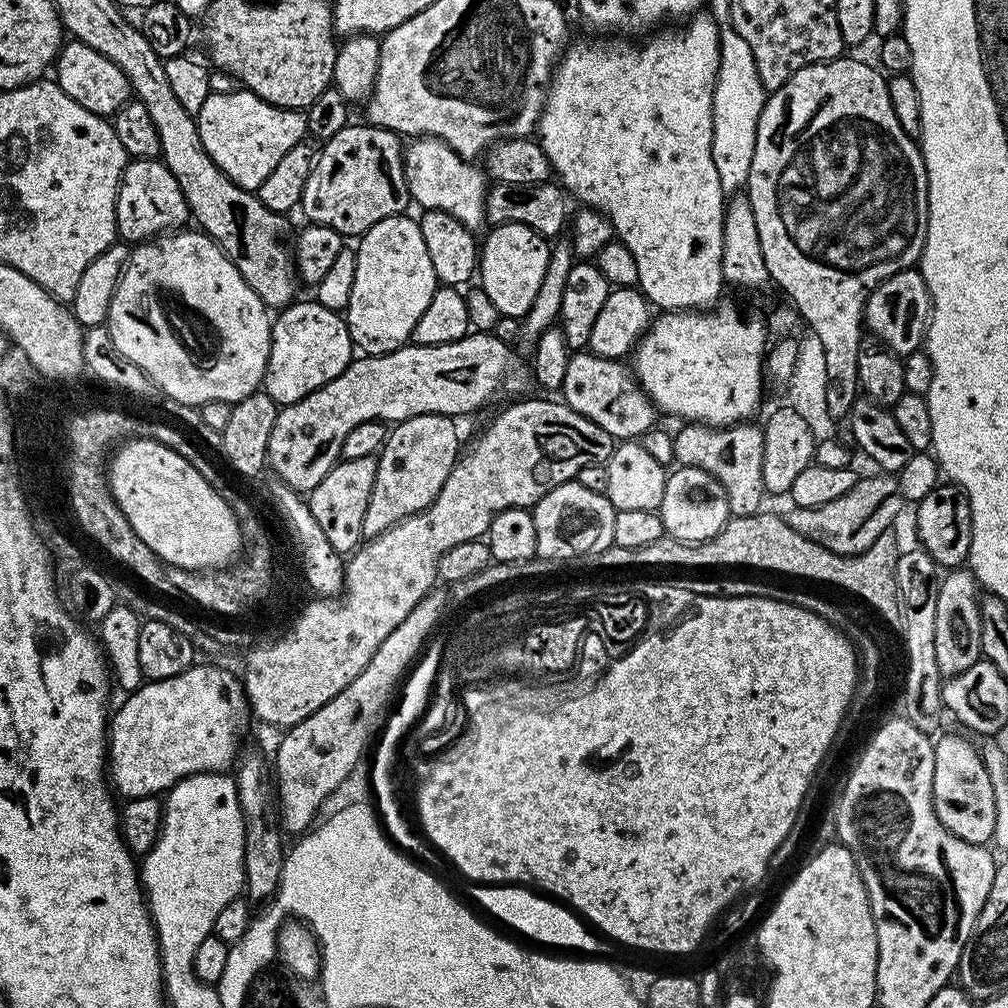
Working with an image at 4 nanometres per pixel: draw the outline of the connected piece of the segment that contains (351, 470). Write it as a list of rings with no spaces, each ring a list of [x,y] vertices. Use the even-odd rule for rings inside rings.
[[[376,456],[357,460],[340,460],[310,493],[312,513],[314,518],[318,518],[318,526],[326,530],[326,538],[330,538],[330,546],[334,546],[334,550],[342,554],[355,552],[361,543],[362,518],[366,518],[370,490],[374,490],[376,462]]]

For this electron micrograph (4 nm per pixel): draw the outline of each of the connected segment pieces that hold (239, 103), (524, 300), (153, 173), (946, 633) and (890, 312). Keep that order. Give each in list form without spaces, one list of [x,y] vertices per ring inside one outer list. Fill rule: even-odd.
[[[213,90],[206,98],[206,102],[202,102],[202,110],[194,113],[196,129],[202,138],[202,146],[206,150],[206,154],[210,154],[213,162],[239,188],[259,190],[262,182],[266,182],[266,178],[270,178],[274,166],[278,166],[278,162],[285,156],[286,150],[290,150],[290,146],[298,146],[298,142],[305,139],[308,131],[307,118],[303,111],[294,108],[279,108],[262,98],[258,98],[253,92],[239,91],[220,92],[220,90]]]
[[[498,224],[478,248],[478,284],[490,294],[490,302],[498,306],[501,316],[522,318],[530,310],[542,277],[546,274],[546,262],[550,244],[530,226]]]
[[[132,158],[124,167],[116,195],[116,230],[124,242],[143,242],[157,234],[180,230],[189,223],[188,203],[178,186],[178,178],[160,158]]]
[[[951,569],[939,581],[934,650],[941,677],[957,676],[983,657],[981,650],[980,587],[971,569]]]
[[[915,267],[904,268],[898,274],[886,278],[864,303],[864,324],[867,331],[869,328],[883,347],[901,358],[921,351],[931,314],[932,296],[928,293],[922,274]]]

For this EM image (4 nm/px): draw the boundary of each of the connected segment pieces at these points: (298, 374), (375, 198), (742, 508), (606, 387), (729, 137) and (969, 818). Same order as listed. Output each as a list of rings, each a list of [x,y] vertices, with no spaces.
[[[315,298],[297,299],[277,316],[280,317],[275,317],[272,320],[270,358],[264,371],[262,388],[277,406],[285,406],[297,403],[299,400],[306,398],[312,391],[318,391],[324,384],[338,378],[354,359],[354,345],[347,319],[341,313],[322,306]]]
[[[352,122],[323,141],[299,202],[299,207],[309,216],[307,219],[338,230],[345,238],[359,238],[370,226],[382,222],[382,218],[403,213],[407,209],[404,207],[410,204],[410,197],[400,140],[389,128]]]
[[[745,422],[726,428],[713,428],[711,424],[685,423],[684,428],[675,429],[674,461],[681,468],[706,470],[716,476],[726,490],[728,510],[732,516],[755,516],[761,511],[760,504],[766,499],[762,482],[762,450],[764,449],[764,429],[759,423]]]
[[[576,350],[568,357],[562,400],[582,418],[590,418],[606,434],[617,441],[632,442],[644,435],[657,423],[658,409],[636,383],[631,371],[623,368],[619,359],[598,356],[591,350]]]
[[[730,26],[720,30],[720,65],[714,90],[714,130],[712,131],[712,153],[714,166],[718,166],[718,178],[725,194],[735,193],[748,183],[750,166],[756,149],[758,118],[764,109],[766,90],[758,78],[758,66],[746,38]]]
[[[944,736],[934,744],[932,805],[946,830],[971,844],[987,845],[994,834],[993,787],[977,745],[960,736]]]

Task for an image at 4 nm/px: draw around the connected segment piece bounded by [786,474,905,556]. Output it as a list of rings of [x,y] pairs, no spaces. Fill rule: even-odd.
[[[875,475],[870,477],[869,480],[857,479],[856,485],[850,490],[846,490],[846,494],[842,494],[842,498],[834,498],[834,502],[826,502],[826,506],[814,506],[813,508],[789,507],[789,512],[786,512],[788,525],[794,530],[798,530],[798,534],[802,534],[804,538],[810,538],[810,542],[830,550],[835,556],[858,556],[870,546],[874,546],[874,542],[877,542],[880,534],[891,529],[895,515],[898,514],[898,510],[905,502],[899,491],[894,490],[894,480],[891,475]]]

